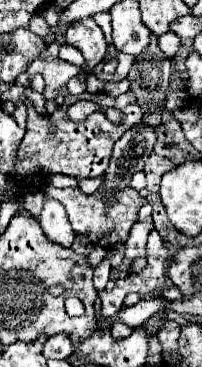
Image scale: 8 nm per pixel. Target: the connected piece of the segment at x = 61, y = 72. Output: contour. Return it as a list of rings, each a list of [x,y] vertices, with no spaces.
[[[35,59],[29,65],[29,69],[23,75],[17,77],[17,81],[21,85],[27,85],[35,73],[41,73],[43,79],[45,79],[45,91],[43,91],[43,95],[45,95],[45,99],[51,99],[51,93],[55,93],[63,85],[67,85],[67,81],[71,77],[75,77],[79,71],[81,71],[79,67],[75,67],[75,65],[71,65],[71,63],[63,61],[63,59],[47,59],[47,61]]]

